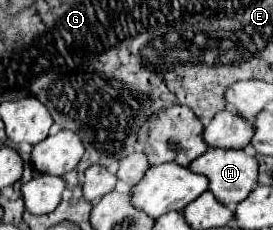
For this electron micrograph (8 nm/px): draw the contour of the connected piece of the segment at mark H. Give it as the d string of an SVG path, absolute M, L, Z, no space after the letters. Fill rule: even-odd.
M207 149L201 157L197 157L189 169L193 173L201 173L209 179L209 191L215 195L219 203L225 203L229 207L243 201L253 187L257 185L257 159L247 155L243 149L227 151L227 149Z

